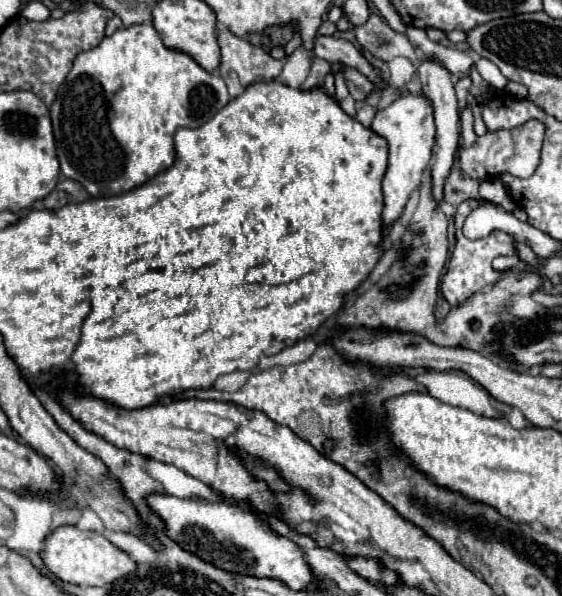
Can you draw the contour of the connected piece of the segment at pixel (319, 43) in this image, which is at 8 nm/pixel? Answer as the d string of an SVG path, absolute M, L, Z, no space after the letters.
M318 34L314 38L314 56L324 58L328 62L340 62L340 64L352 66L352 68L360 70L364 76L368 76L374 84L378 84L378 80L380 80L378 72L372 68L372 64L348 40Z

